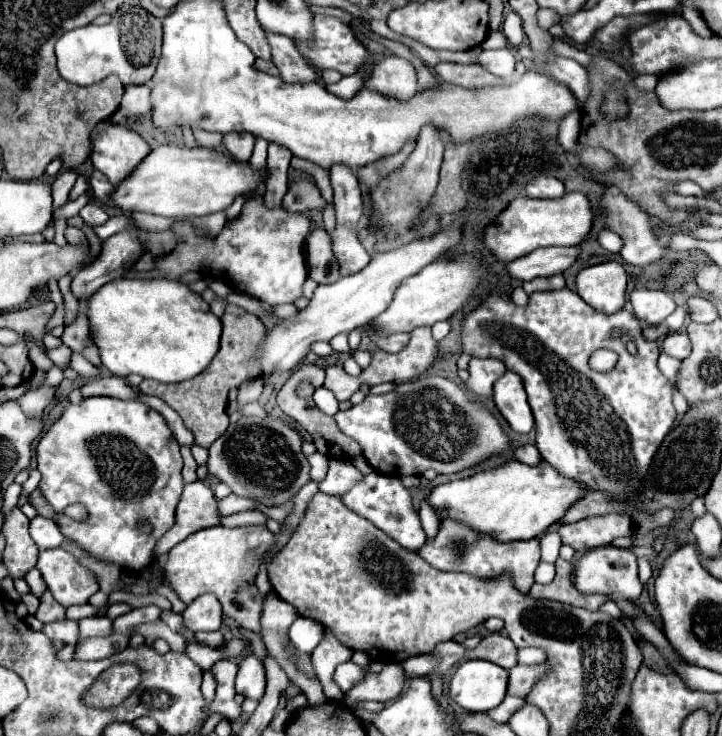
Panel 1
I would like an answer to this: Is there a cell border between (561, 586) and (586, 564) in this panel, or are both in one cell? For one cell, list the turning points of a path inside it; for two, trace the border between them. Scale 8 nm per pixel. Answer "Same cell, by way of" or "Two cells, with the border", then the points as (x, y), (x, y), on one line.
Two cells, with the border (573, 563), (573, 571), (571, 578), (572, 585), (581, 594), (600, 595), (600, 597), (605, 597), (606, 601)

